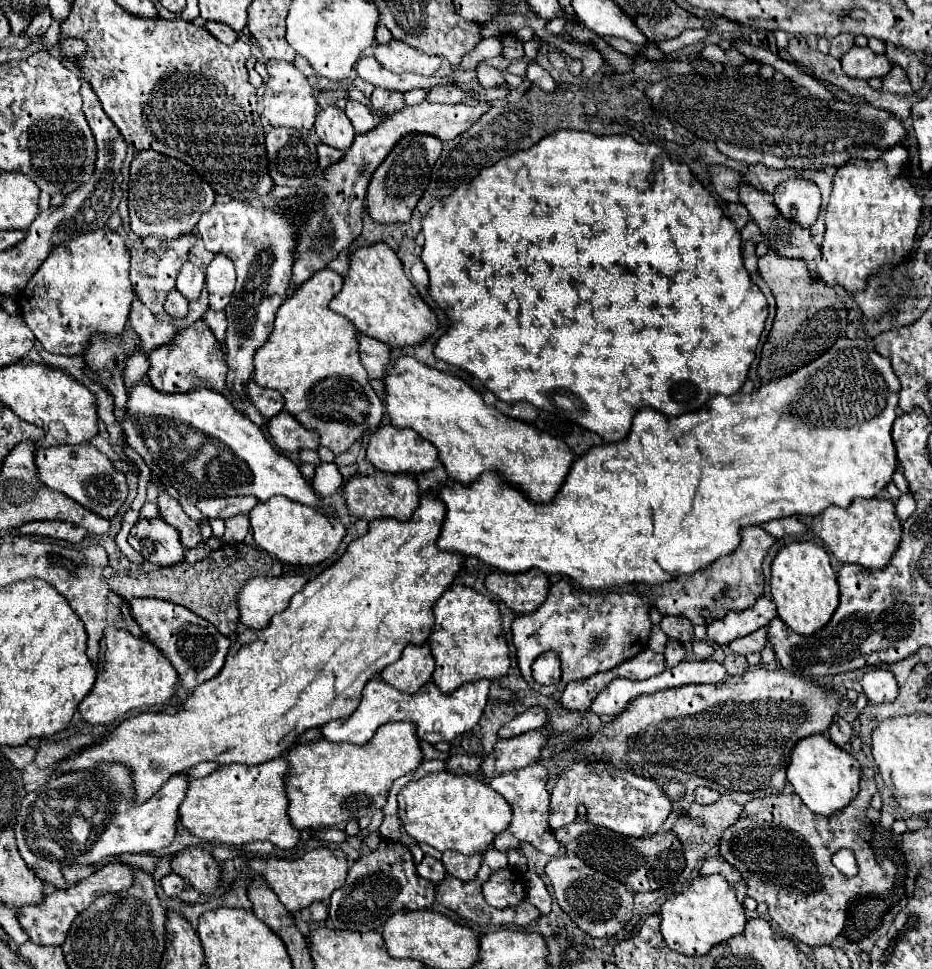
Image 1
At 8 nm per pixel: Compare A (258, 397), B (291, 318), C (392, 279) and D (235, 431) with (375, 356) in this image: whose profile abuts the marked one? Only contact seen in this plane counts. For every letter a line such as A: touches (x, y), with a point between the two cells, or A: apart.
A: apart
B: touches (360, 358)
C: touches (375, 339)
D: apart

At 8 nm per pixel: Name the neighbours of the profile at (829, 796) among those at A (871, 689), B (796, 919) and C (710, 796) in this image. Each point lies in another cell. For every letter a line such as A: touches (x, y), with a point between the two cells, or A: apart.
A: apart
B: touches (833, 813)
C: apart

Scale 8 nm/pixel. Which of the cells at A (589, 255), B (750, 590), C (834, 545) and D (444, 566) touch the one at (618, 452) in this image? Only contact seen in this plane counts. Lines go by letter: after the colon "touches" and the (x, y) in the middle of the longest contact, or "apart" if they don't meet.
A: touches (667, 415)
B: touches (711, 563)
C: touches (838, 506)
D: touches (441, 528)

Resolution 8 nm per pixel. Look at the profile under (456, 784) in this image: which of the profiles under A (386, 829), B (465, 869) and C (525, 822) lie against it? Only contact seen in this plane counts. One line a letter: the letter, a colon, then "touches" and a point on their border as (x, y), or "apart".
A: touches (400, 820)
B: touches (462, 853)
C: touches (510, 807)

